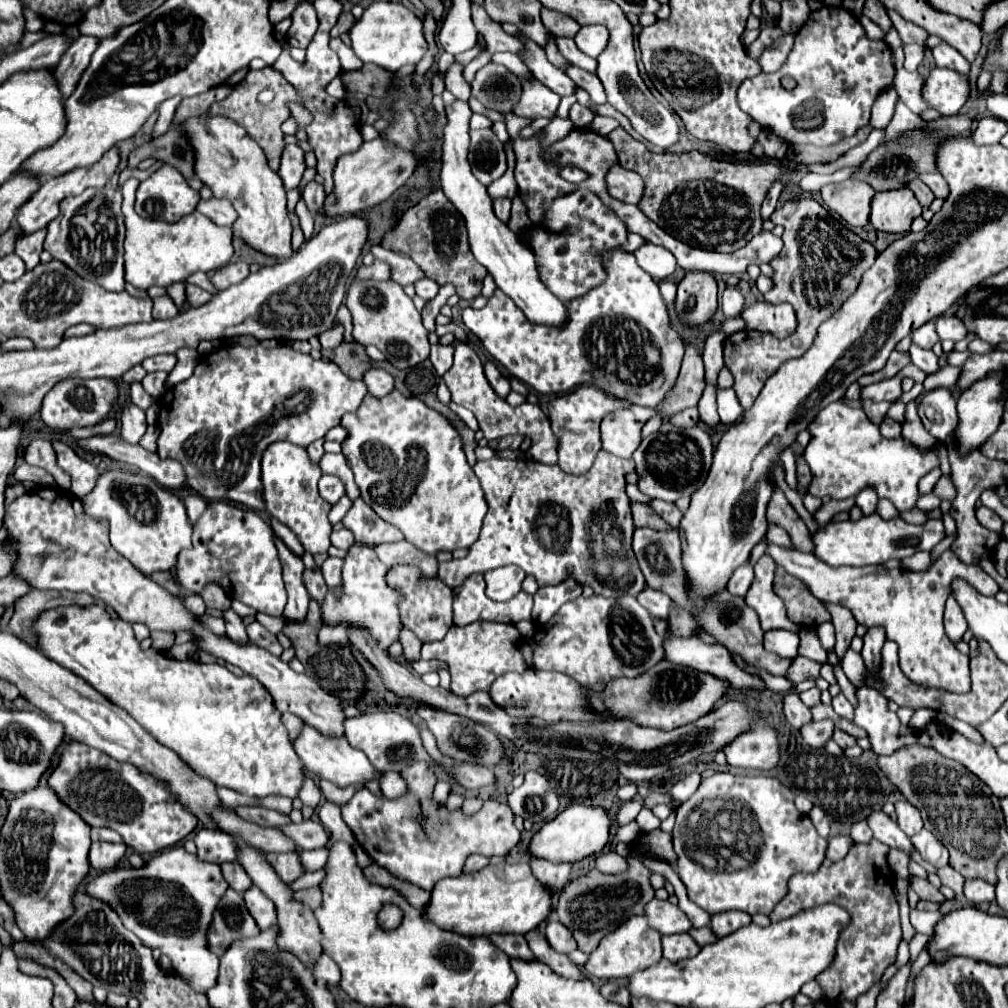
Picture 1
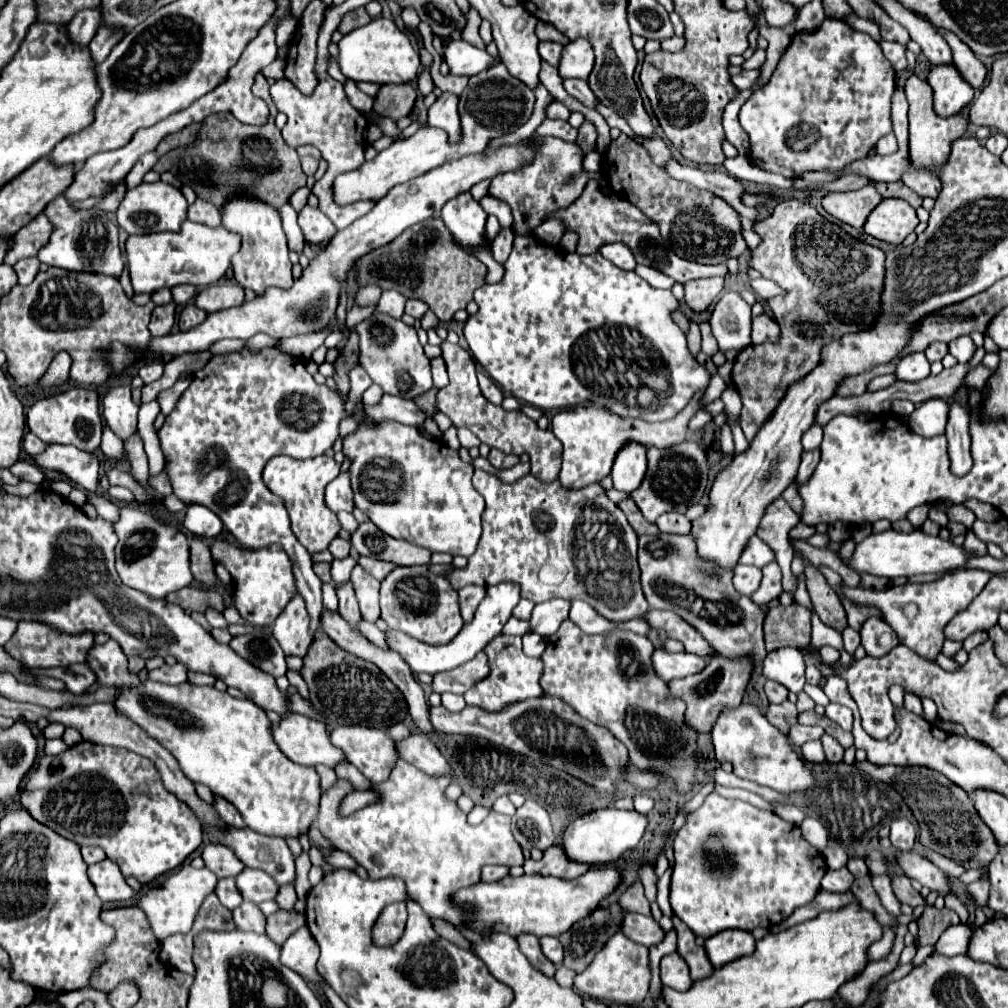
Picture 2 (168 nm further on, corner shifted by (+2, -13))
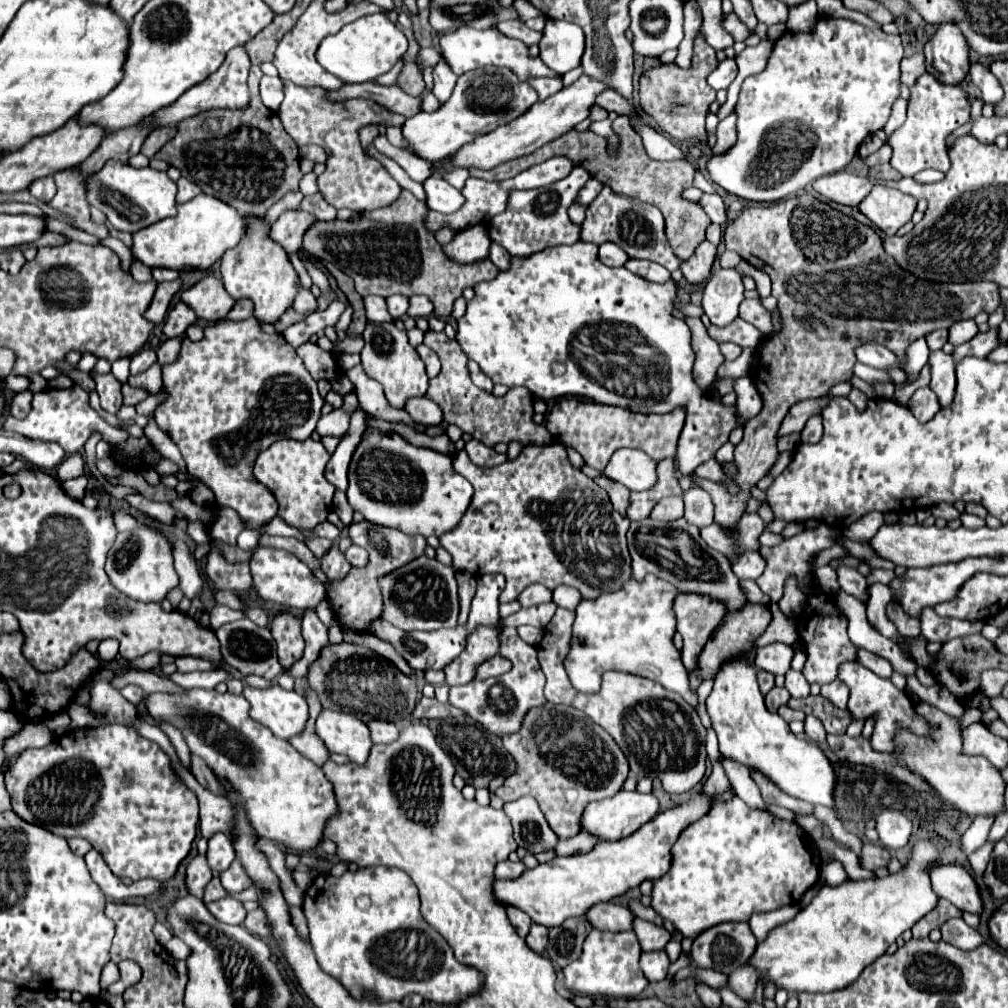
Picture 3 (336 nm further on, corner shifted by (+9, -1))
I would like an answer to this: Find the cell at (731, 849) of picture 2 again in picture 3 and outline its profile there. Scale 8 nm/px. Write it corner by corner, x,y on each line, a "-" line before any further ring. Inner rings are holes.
740,798
714,800
710,810
690,824
672,846
672,864
662,880
654,882
652,908
668,918
684,936
696,938
706,928
740,920
746,922
752,912
770,912
788,904
798,904
802,894
820,878
818,848
810,848
810,838
792,822
774,816
772,812
752,810

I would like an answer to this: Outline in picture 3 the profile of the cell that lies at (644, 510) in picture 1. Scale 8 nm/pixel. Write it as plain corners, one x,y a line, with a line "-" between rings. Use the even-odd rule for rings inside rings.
606,476
596,478
596,484
602,486
602,488
608,492
612,506
614,506
622,516
626,516
626,508
628,508
628,504
630,504
630,490
628,490
628,488
622,488
622,484
618,484
618,482
608,480

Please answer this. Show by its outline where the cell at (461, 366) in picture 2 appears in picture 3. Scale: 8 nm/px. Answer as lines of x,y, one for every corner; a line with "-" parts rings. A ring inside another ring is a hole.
428,330
424,334
424,344
430,346
442,362
442,370
436,378
428,382
426,398
438,402
438,406
444,412
444,418
448,424
460,426
464,432
472,434
486,446
496,446
500,442
510,444
514,440
526,444
550,444
554,438
550,432
546,432
546,426
536,424
532,420
532,394
526,388
510,388
502,398
496,398
494,394
488,394
480,388
476,388
468,376
468,356
462,352
460,344
452,338
448,338
444,332

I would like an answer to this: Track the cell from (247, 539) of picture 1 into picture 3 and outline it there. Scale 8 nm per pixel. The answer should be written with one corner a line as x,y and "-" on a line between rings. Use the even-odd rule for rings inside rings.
256,546
250,556
250,572
252,572
252,580
254,580
254,590
258,592
258,596
264,602
282,604
284,608
290,608
290,610
300,612
308,606
316,606
322,600
322,596
326,594
324,584
320,580
314,580
312,570
286,550

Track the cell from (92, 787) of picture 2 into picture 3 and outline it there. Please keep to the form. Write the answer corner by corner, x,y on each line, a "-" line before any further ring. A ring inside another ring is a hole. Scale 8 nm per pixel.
122,724
76,728
52,740
44,748
20,752
16,762
4,770
12,810
26,822
42,826
58,836
80,836
102,854
110,870
120,878
168,880
190,852
198,828
198,800
172,772
168,756
158,744
142,738

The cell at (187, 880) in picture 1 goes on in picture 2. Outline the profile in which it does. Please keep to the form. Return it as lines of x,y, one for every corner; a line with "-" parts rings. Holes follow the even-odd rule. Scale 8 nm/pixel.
183,864
165,878
161,888
149,888
141,896
139,908
143,908
143,912
149,916
153,934
159,940
165,940
167,936
173,934
187,934
189,928
193,926
201,900
205,900
205,896
209,896
209,892
213,892
215,886
217,886
217,876
213,876
213,872
209,872
207,868
197,870
191,864

